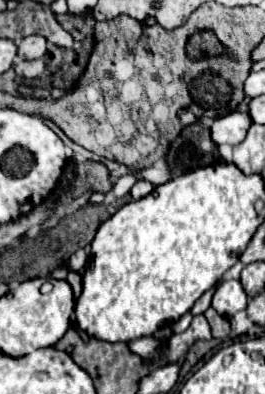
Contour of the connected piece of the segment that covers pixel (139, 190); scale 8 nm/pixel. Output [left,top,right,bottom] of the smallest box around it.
[131,180,153,200]

